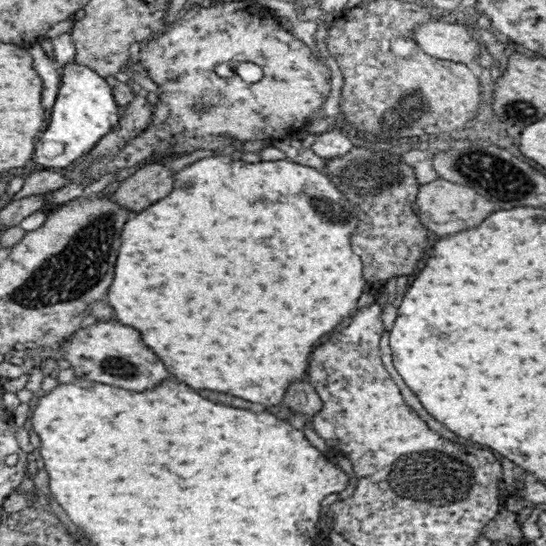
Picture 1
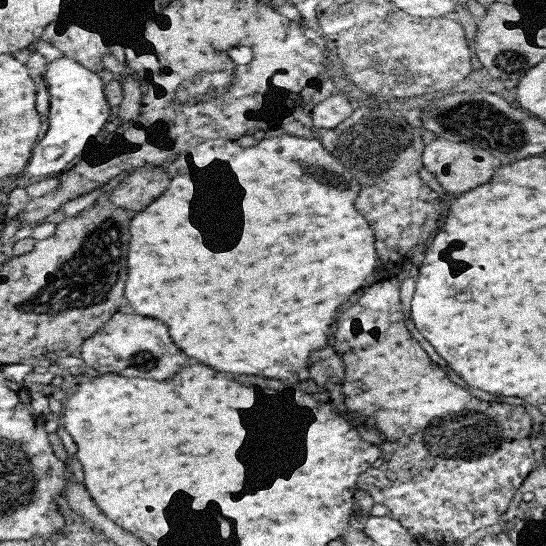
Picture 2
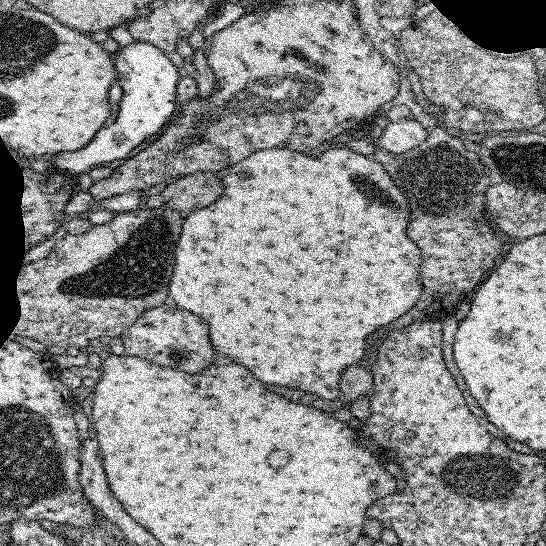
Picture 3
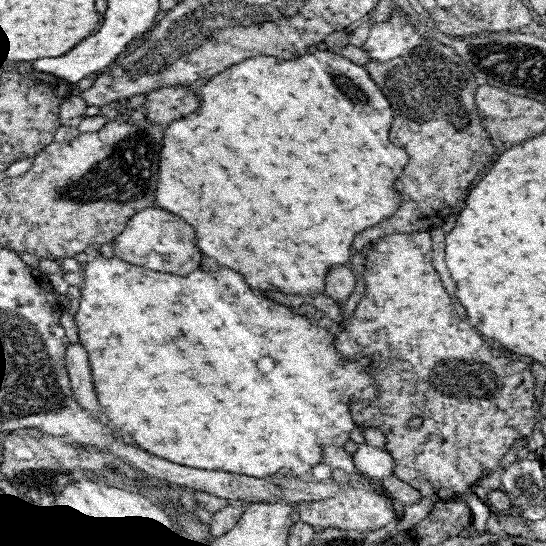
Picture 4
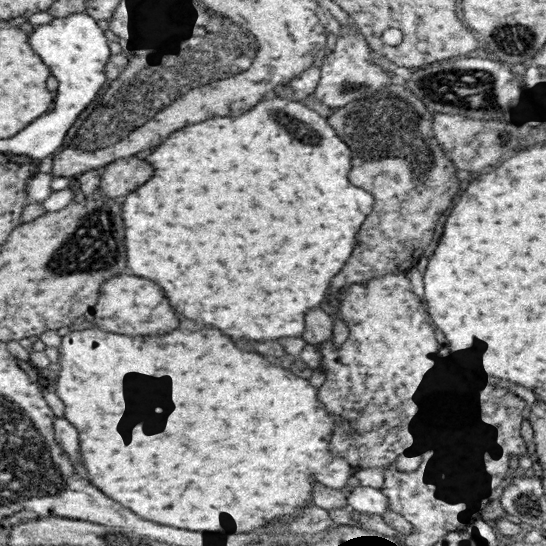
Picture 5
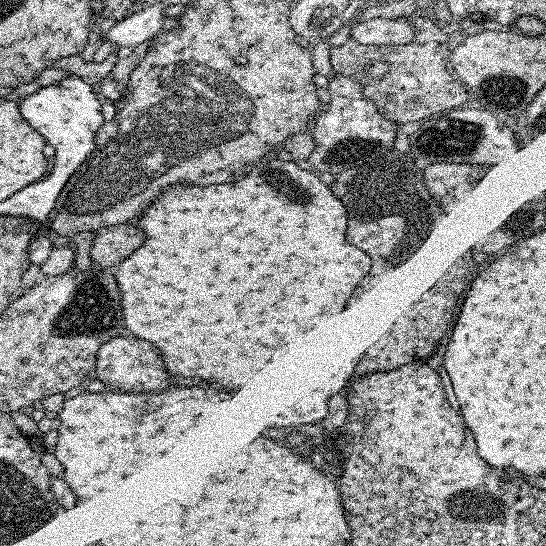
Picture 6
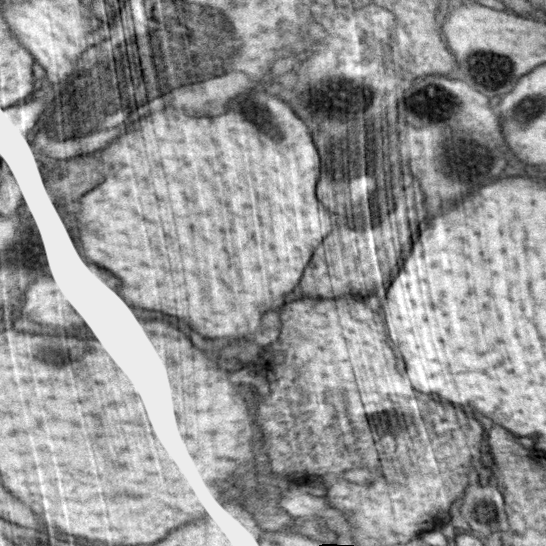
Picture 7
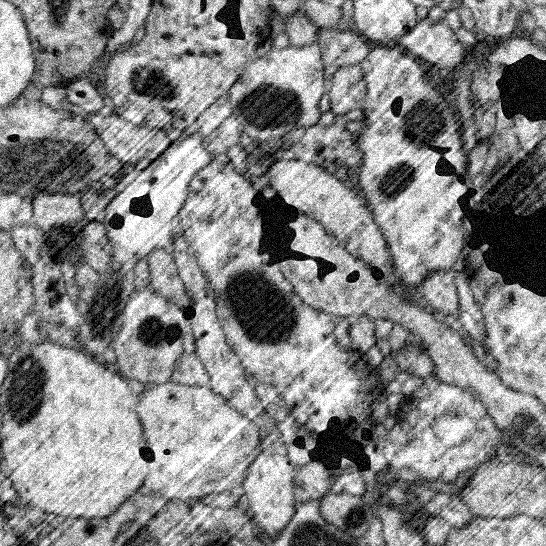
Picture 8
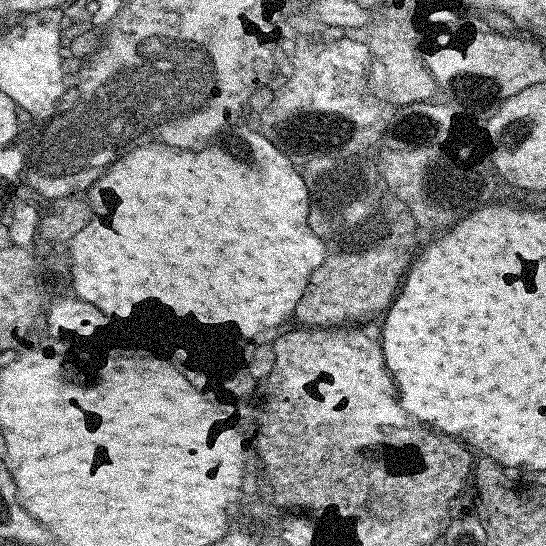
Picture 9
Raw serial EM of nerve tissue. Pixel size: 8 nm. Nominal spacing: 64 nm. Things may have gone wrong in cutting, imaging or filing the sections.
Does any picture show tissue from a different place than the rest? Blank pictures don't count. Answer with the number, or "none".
8

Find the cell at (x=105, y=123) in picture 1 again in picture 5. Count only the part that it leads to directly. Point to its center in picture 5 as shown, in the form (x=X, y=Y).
(x=74, y=47)

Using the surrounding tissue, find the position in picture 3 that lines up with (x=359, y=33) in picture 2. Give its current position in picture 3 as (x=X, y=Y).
(x=441, y=65)

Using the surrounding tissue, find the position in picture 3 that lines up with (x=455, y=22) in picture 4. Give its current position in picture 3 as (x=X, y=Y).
(x=468, y=117)

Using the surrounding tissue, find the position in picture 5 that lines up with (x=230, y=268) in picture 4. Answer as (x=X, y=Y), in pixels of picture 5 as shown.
(x=211, y=327)

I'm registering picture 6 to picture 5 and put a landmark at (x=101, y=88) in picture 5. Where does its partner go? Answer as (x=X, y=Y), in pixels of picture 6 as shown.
(x=98, y=153)

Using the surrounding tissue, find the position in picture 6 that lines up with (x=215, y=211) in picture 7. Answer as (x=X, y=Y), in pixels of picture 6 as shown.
(x=240, y=275)

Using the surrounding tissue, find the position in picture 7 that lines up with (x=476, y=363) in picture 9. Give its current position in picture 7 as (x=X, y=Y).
(x=478, y=340)

